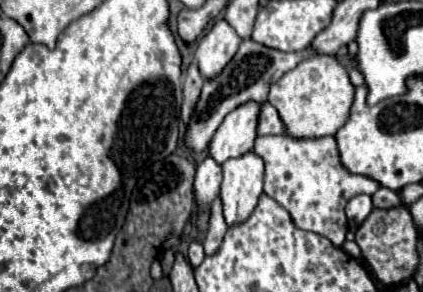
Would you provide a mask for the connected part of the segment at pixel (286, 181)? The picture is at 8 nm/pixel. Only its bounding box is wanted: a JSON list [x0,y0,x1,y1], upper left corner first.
[253,136,381,246]

